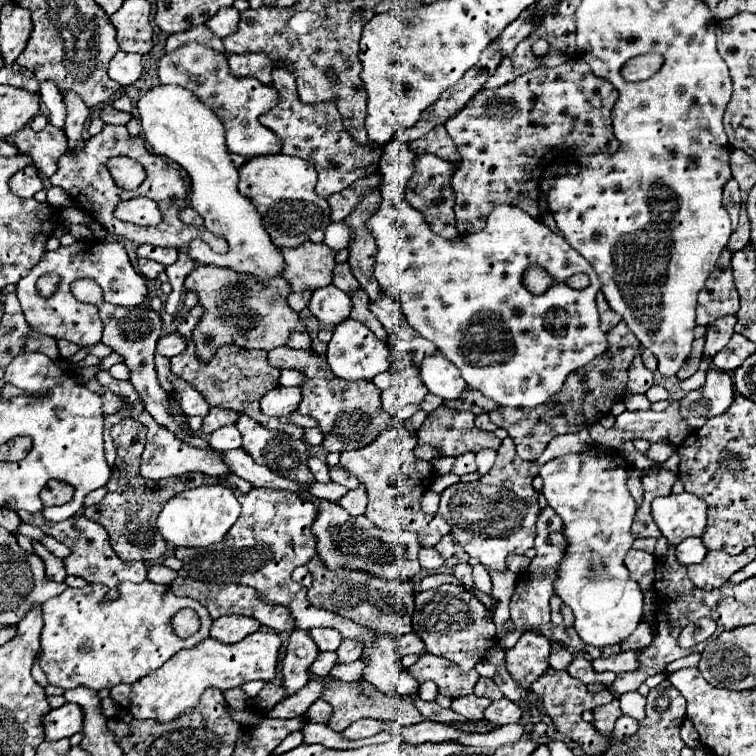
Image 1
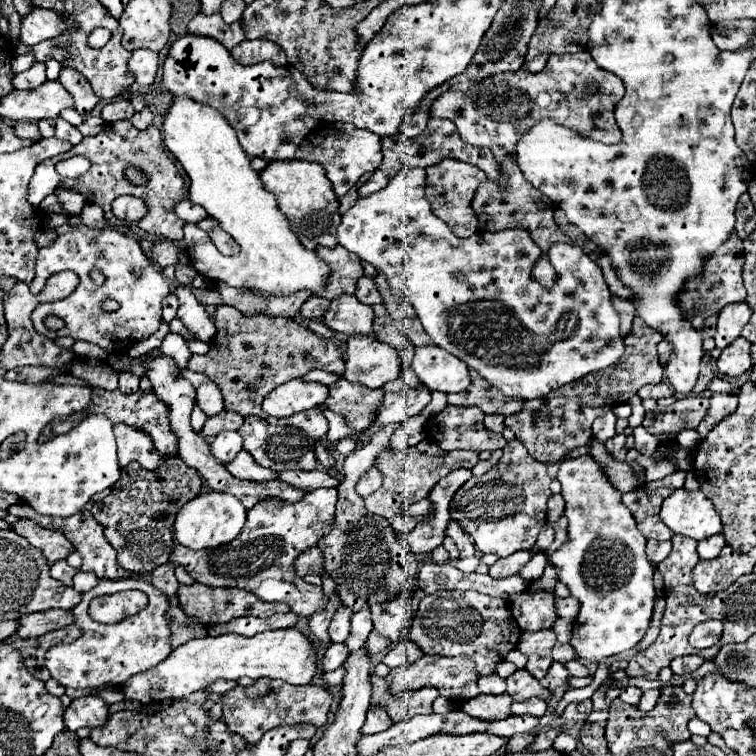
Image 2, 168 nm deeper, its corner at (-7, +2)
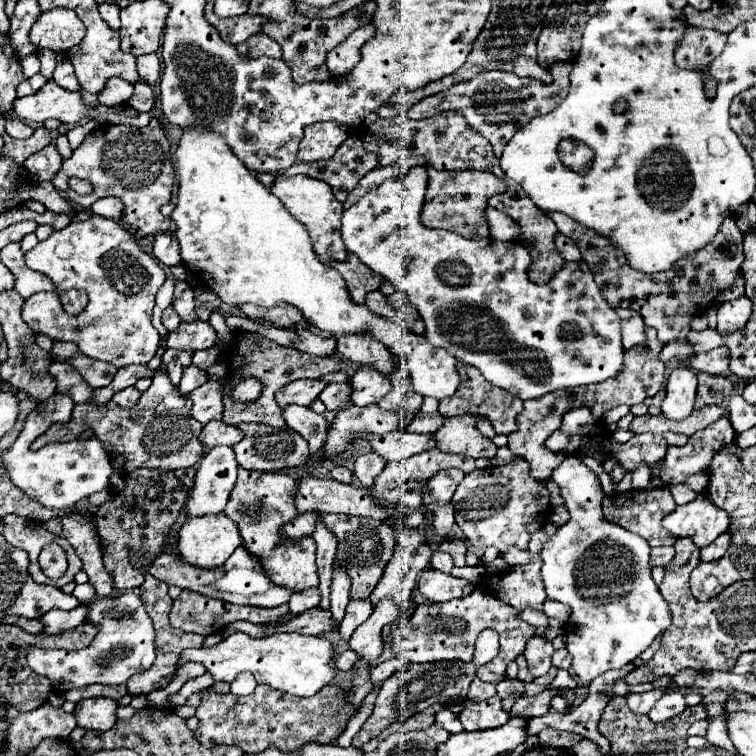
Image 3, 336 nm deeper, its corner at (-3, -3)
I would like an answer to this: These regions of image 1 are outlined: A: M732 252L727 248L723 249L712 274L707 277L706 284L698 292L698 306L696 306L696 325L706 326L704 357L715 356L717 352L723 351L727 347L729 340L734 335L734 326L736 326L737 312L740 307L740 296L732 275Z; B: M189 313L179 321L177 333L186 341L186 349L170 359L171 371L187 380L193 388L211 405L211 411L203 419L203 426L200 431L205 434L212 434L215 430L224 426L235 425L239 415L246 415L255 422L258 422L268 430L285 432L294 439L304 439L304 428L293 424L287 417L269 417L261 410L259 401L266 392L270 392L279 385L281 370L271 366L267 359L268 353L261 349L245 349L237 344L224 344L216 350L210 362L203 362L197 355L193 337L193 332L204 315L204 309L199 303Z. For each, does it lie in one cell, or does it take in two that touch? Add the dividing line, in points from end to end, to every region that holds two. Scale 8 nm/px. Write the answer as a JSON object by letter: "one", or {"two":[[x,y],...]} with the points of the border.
{"A":{"two":[[735,315],[723,315],[706,326]]},"B":{"two":[[211,407],[218,406],[233,409],[240,414]]}}

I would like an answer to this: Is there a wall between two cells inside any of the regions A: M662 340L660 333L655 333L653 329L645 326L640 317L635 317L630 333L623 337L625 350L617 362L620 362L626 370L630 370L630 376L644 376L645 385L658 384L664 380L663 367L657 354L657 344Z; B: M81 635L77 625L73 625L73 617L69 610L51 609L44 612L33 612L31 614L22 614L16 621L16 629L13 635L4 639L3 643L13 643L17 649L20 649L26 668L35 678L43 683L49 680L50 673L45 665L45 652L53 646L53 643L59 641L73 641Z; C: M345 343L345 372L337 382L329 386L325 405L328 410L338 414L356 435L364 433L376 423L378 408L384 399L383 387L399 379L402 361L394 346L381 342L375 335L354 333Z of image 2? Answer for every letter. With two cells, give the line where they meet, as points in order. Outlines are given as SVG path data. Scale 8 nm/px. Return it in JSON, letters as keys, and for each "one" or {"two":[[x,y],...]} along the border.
{"A":"one","B":{"two":[[72,625],[68,624],[41,635],[27,638],[13,635]]},"C":{"two":[[341,376],[349,381],[357,381],[368,387],[382,388]]}}

